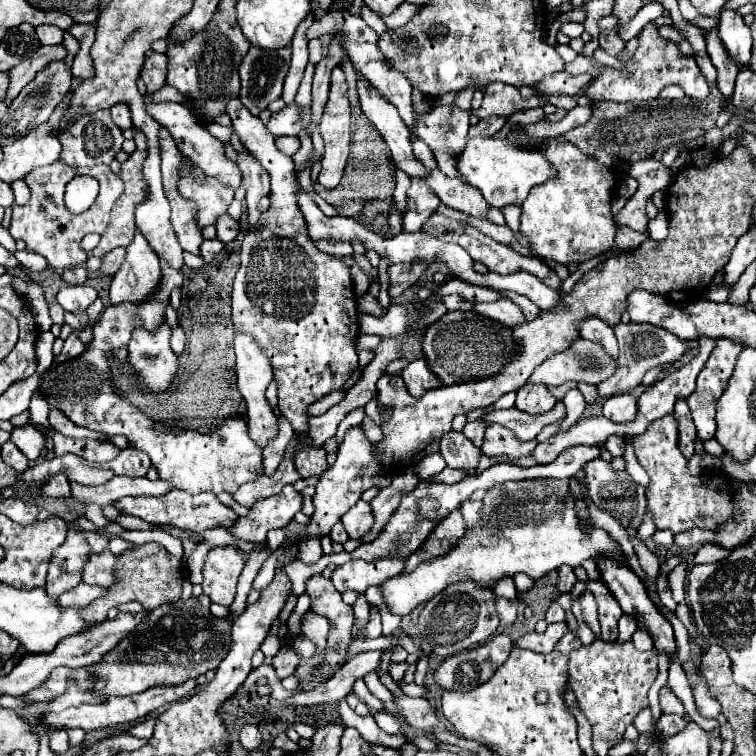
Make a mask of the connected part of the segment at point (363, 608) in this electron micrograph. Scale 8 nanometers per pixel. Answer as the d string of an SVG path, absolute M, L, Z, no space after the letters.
M363 594L359 595L359 598L353 605L355 621L352 629L352 636L354 637L358 631L358 625L366 625L370 618L369 604L366 601Z

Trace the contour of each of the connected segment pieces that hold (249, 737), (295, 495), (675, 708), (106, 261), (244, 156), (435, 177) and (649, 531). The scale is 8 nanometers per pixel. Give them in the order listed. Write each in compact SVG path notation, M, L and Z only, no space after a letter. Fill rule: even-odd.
M245 726L239 734L239 742L247 750L255 750L261 744L261 732L255 726Z
M285 486L279 494L257 500L247 516L239 517L231 534L253 542L265 540L269 530L287 526L301 506L303 496L293 486Z
M663 686L659 692L659 700L661 700L661 710L663 714L679 714L679 716L686 716L685 708L681 704L681 700L673 694L673 690L669 686Z
M115 248L115 250L107 252L107 254L103 256L101 272L107 274L107 276L113 276L113 274L119 270L119 266L123 264L123 260L125 260L125 248Z
M241 152L237 158L237 164L243 172L243 186L247 190L247 206L249 206L249 228L255 228L261 214L257 212L257 204L263 196L269 194L269 174L267 170L263 170L263 166L259 166L259 162L255 162L255 158L251 158L251 154Z
M439 168L429 172L425 178L427 178L429 186L437 192L437 196L441 198L443 204L447 204L459 212L485 218L489 204L479 194L479 190L475 190L471 184L465 184L461 180L455 180L455 178L447 178Z
M647 508L647 514L643 516L643 522L641 522L641 526L639 526L639 540L647 540L647 538L651 538L653 534L655 534L655 530L657 530L657 526L655 526L655 522L653 522L653 514L649 512L649 508Z

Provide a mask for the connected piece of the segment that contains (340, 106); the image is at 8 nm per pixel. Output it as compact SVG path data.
M335 66L331 74L331 92L329 100L323 108L323 118L321 118L321 136L325 140L325 156L321 160L321 172L317 182L323 184L325 188L335 188L343 176L343 168L347 162L347 152L349 152L349 136L351 136L351 110L349 110L349 100L347 100L347 82L345 74L339 66Z

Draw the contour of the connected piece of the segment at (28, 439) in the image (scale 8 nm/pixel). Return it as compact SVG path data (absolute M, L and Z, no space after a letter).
M32 425L16 428L11 432L11 440L17 444L17 448L29 458L29 460L37 460L41 450L45 448L45 438L41 432Z

